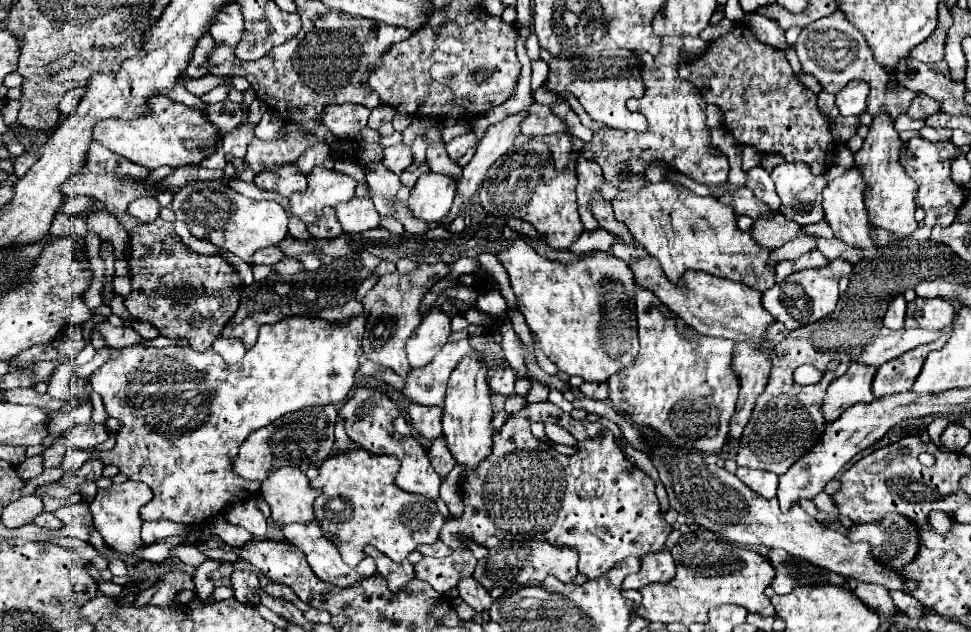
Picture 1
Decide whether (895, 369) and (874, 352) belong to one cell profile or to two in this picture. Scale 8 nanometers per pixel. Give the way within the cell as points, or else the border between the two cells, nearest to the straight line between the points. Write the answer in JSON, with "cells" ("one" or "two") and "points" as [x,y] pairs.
{"cells":"two","points":[[877,367],[883,366],[886,362],[901,356],[904,352],[908,352],[908,350],[913,350],[920,344],[937,340],[940,337],[941,331]]}

